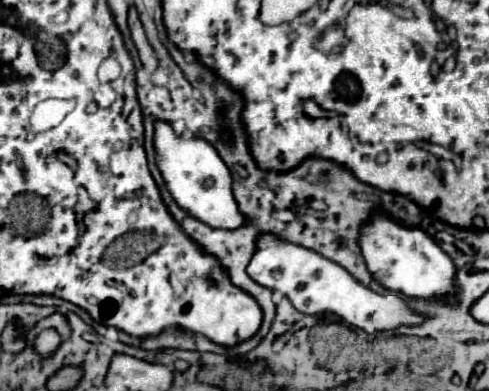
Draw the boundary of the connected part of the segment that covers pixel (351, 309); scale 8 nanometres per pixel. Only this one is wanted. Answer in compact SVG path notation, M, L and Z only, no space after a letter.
M262 233L256 241L254 257L248 263L248 275L256 283L278 289L282 295L290 299L290 303L306 315L320 315L320 313L334 313L340 315L350 325L374 333L374 331L394 331L400 327L420 325L422 317L414 313L406 305L404 299L396 293L378 295L372 289L360 285L344 267L340 267L334 261L328 261L320 253L314 253L312 249L306 249L302 245L294 245L290 241L278 241L274 233Z

